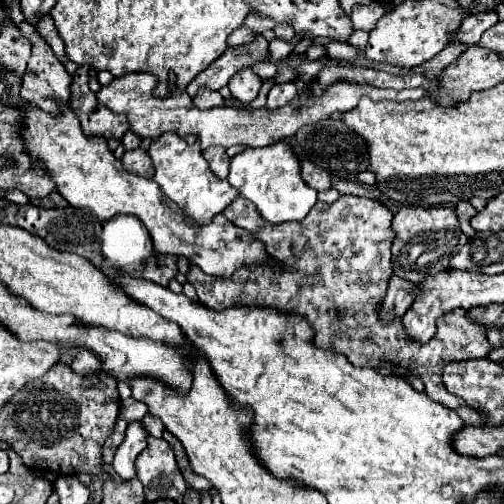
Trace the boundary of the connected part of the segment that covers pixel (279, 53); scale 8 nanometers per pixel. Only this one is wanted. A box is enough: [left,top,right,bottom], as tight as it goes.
[270,37,302,59]

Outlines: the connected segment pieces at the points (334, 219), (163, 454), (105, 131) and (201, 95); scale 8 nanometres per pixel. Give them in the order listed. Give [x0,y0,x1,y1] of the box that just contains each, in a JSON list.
[[186,195,494,425],[136,437,188,503],[70,65,128,139],[194,87,224,109]]

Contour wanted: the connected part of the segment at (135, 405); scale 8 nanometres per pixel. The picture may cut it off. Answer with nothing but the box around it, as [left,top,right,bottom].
[120,397,148,423]

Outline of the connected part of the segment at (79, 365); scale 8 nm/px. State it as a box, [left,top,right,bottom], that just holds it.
[70,349,100,375]

